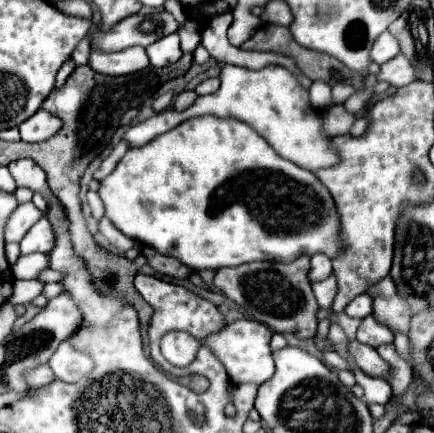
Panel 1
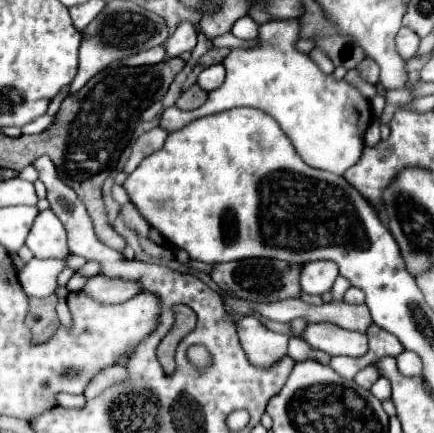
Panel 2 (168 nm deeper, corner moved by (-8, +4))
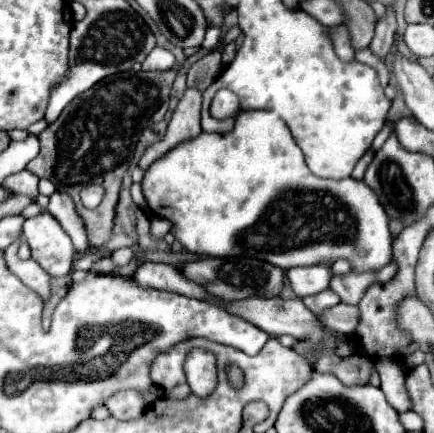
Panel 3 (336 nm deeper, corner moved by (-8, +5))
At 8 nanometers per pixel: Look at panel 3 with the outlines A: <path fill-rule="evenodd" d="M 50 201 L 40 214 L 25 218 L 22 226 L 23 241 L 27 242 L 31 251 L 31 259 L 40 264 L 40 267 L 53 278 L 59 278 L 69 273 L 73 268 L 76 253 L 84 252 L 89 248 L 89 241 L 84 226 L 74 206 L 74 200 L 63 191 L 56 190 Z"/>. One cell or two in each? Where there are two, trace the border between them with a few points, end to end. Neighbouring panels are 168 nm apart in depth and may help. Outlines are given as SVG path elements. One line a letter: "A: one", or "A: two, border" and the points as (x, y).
A: two, border (43, 211), (49, 212), (57, 220), (69, 237), (73, 248), (77, 251)

